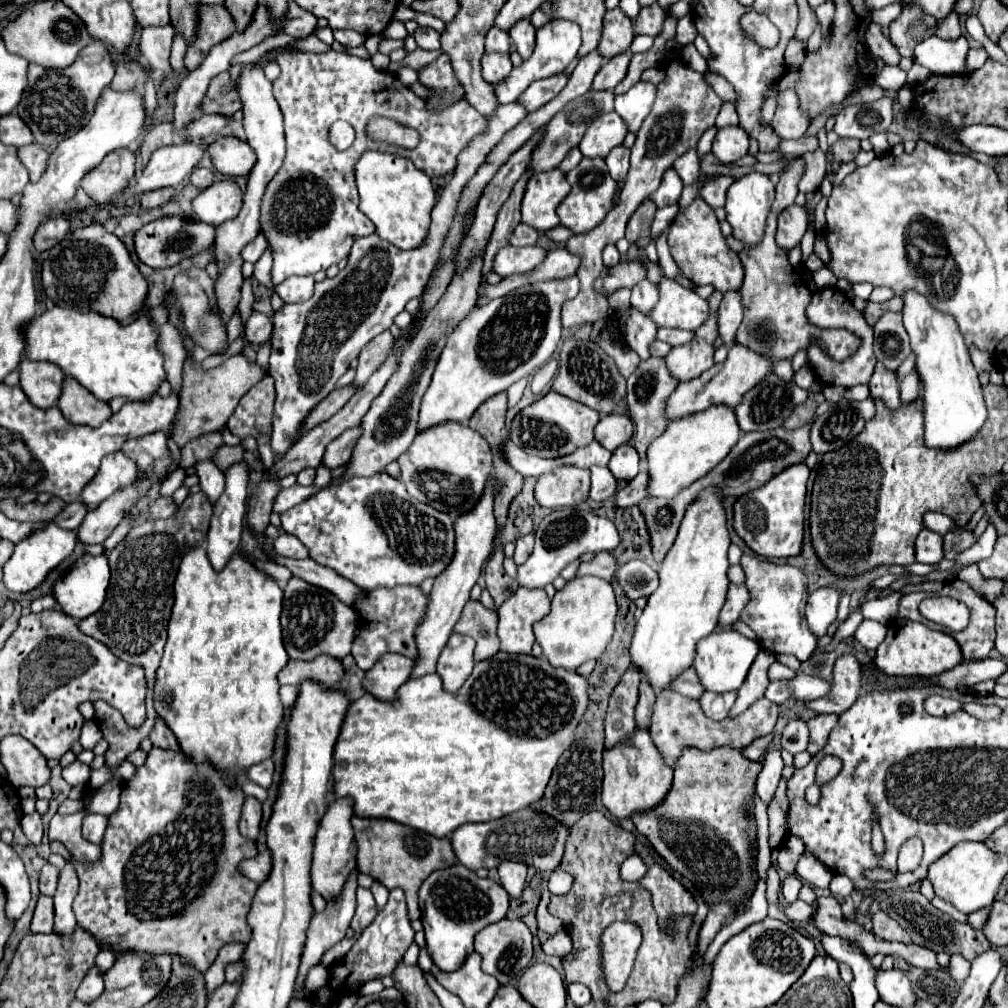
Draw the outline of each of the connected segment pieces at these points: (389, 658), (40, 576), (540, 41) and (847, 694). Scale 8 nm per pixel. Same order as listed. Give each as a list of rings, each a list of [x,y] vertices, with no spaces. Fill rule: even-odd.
[[[384,654],[364,674],[362,688],[380,700],[392,700],[396,690],[408,680],[412,672],[412,660],[400,654]]]
[[[48,524],[44,528],[44,532],[38,530],[36,534],[32,534],[32,538],[26,538],[24,542],[18,542],[16,548],[14,548],[12,558],[4,566],[4,578],[6,578],[4,584],[6,584],[6,588],[12,590],[12,592],[20,592],[20,594],[32,592],[34,588],[38,588],[46,580],[46,576],[60,562],[64,562],[66,558],[72,556],[74,546],[76,546],[76,534],[72,530],[58,528],[56,524]]]
[[[550,20],[548,24],[544,24],[538,32],[536,32],[536,48],[534,54],[524,60],[524,64],[520,68],[512,70],[512,76],[508,78],[508,82],[502,82],[500,86],[494,86],[494,94],[498,98],[500,104],[510,104],[514,102],[534,80],[542,80],[554,74],[560,74],[562,70],[566,70],[566,66],[576,58],[576,52],[580,48],[582,40],[580,40],[580,28],[576,26],[576,22],[568,22],[568,20]]]
[[[842,654],[834,662],[834,684],[832,692],[820,700],[814,700],[810,706],[816,714],[840,714],[852,706],[860,694],[860,662],[854,654]]]

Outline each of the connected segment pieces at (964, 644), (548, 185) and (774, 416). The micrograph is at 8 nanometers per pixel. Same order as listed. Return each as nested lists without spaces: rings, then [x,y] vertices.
[[[954,580],[954,582],[944,584],[944,588],[940,592],[936,592],[936,596],[938,594],[952,596],[970,608],[968,628],[962,632],[950,632],[950,636],[962,648],[964,658],[976,658],[976,660],[988,658],[990,650],[994,648],[994,638],[996,638],[996,630],[994,630],[996,610],[994,610],[994,606],[988,600],[980,598],[962,580]]]
[[[562,170],[534,174],[522,198],[522,222],[544,232],[560,224],[556,214],[560,202],[570,194],[570,184]]]
[[[770,372],[760,384],[756,384],[752,390],[748,390],[742,396],[740,406],[736,406],[736,416],[738,416],[738,424],[742,428],[742,432],[754,432],[754,430],[774,430],[780,428],[788,416],[792,414],[792,410],[800,404],[804,404],[808,398],[808,390],[800,388],[794,380],[792,382],[784,382],[782,378],[778,378],[774,372]]]

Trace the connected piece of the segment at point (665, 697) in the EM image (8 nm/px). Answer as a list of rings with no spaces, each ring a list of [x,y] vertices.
[[[668,690],[664,694],[658,694],[658,698],[656,698],[652,724],[650,724],[650,736],[656,742],[656,748],[660,750],[664,762],[670,768],[674,768],[674,764],[680,758],[680,752],[684,748],[694,746],[698,750],[714,750],[714,748],[720,748],[720,746],[732,746],[736,750],[742,750],[742,748],[750,746],[756,738],[772,732],[774,726],[776,726],[776,720],[778,720],[776,710],[768,710],[768,700],[760,698],[746,712],[738,714],[736,718],[712,722],[710,718],[704,716],[698,700],[682,696],[674,690]]]

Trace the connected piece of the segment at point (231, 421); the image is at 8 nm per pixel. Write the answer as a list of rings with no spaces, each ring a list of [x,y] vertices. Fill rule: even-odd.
[[[272,378],[260,380],[254,388],[250,388],[234,414],[226,422],[226,430],[230,430],[240,440],[248,436],[262,436],[272,434],[272,418],[274,418],[274,400],[276,400],[276,388]]]

